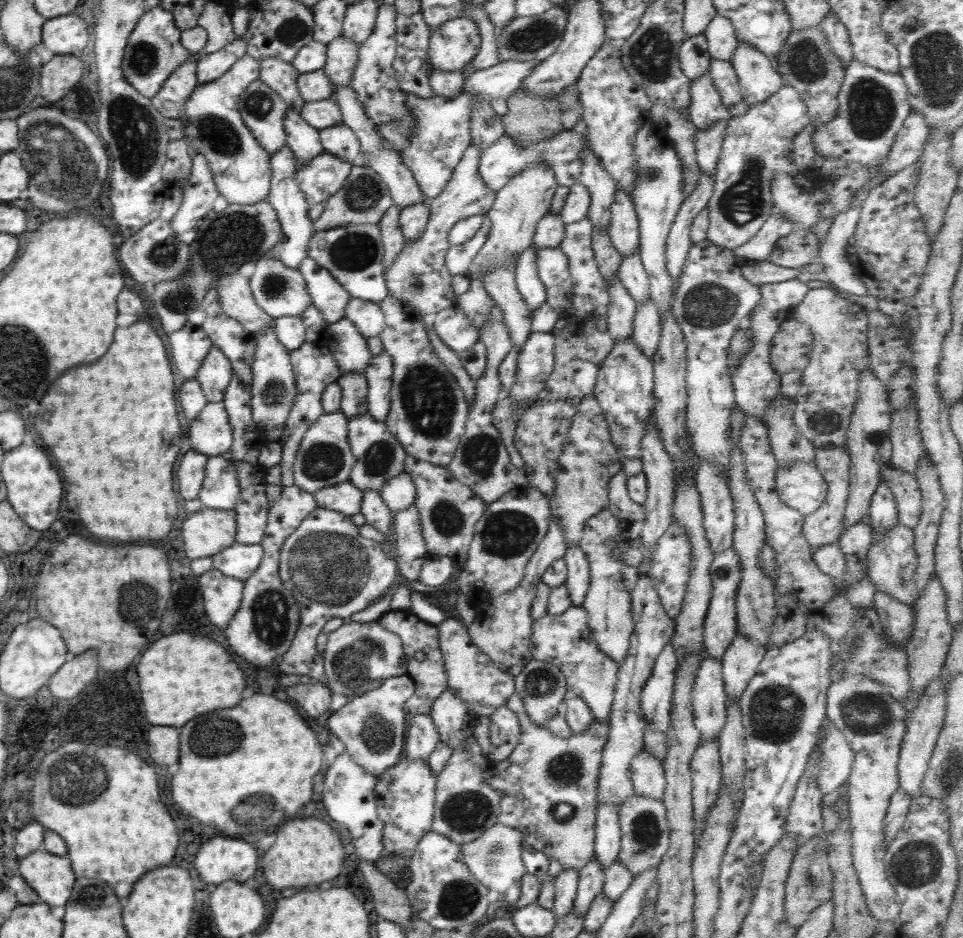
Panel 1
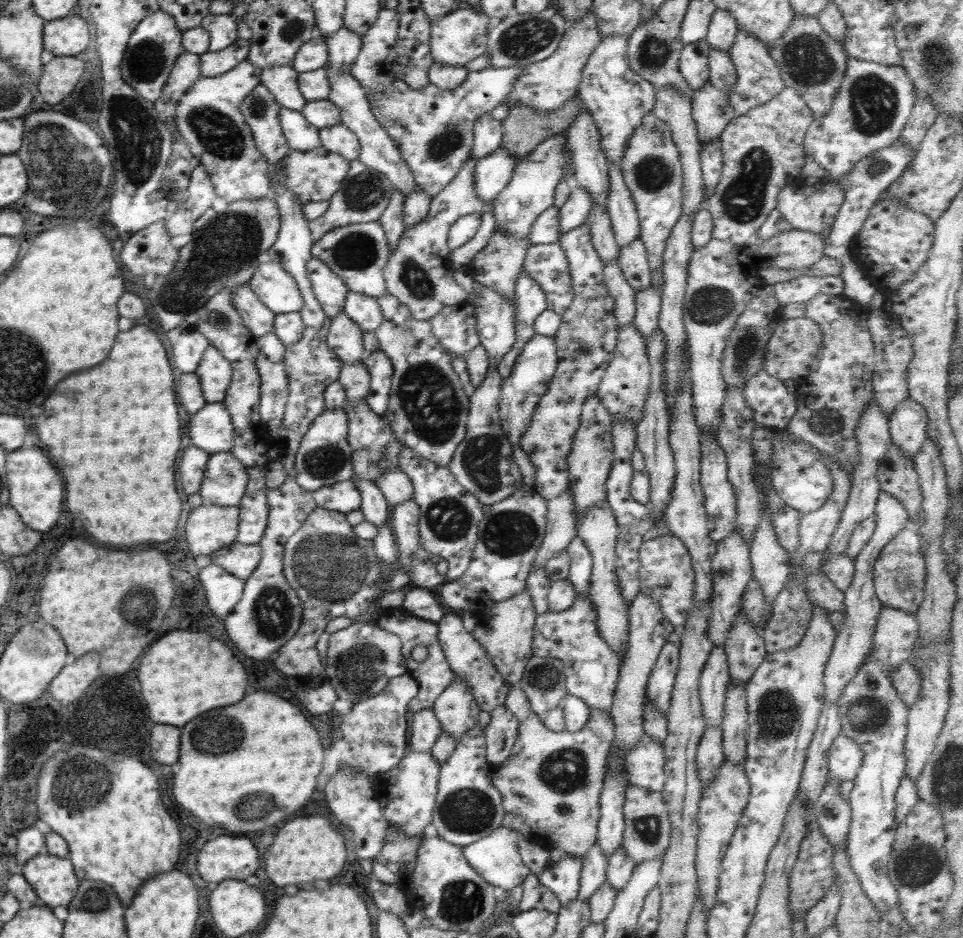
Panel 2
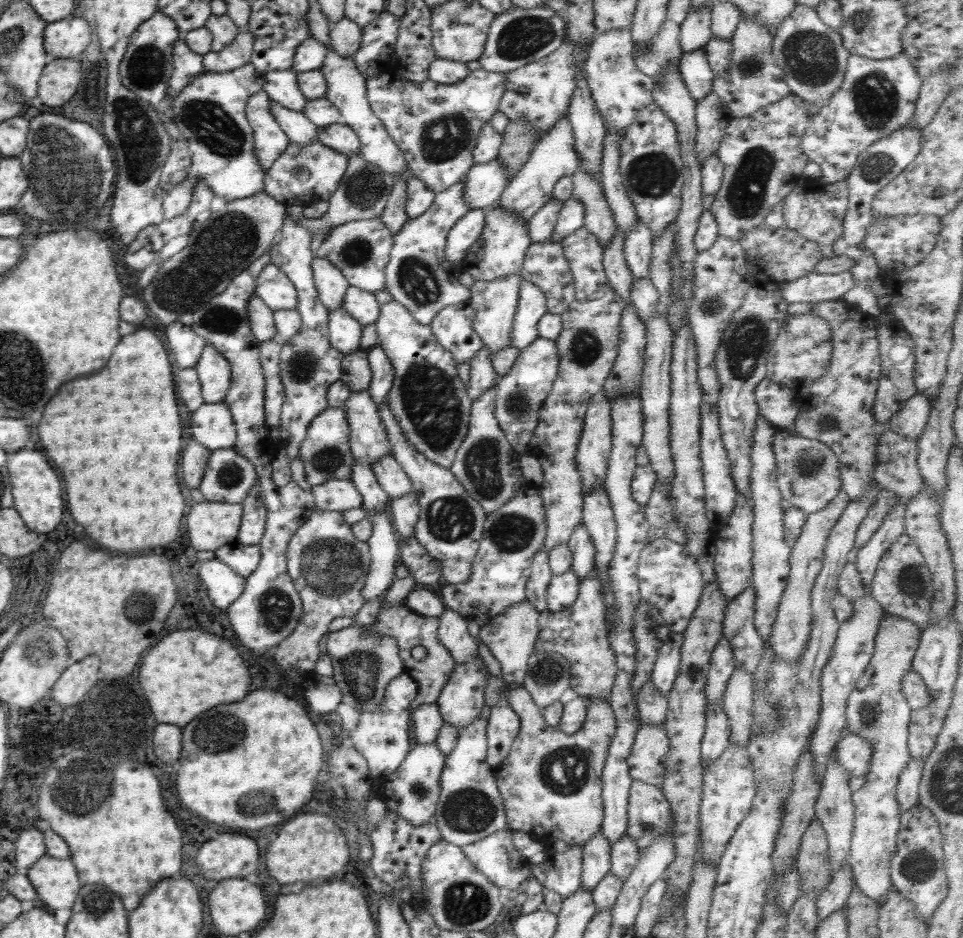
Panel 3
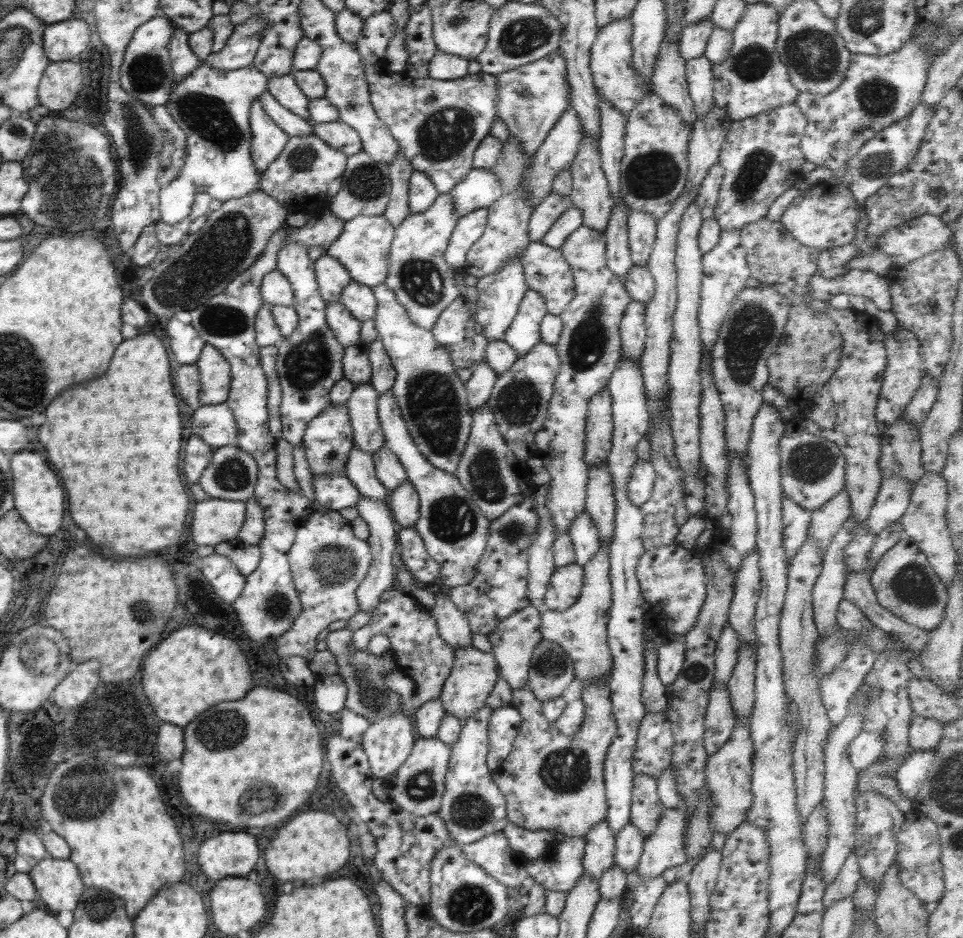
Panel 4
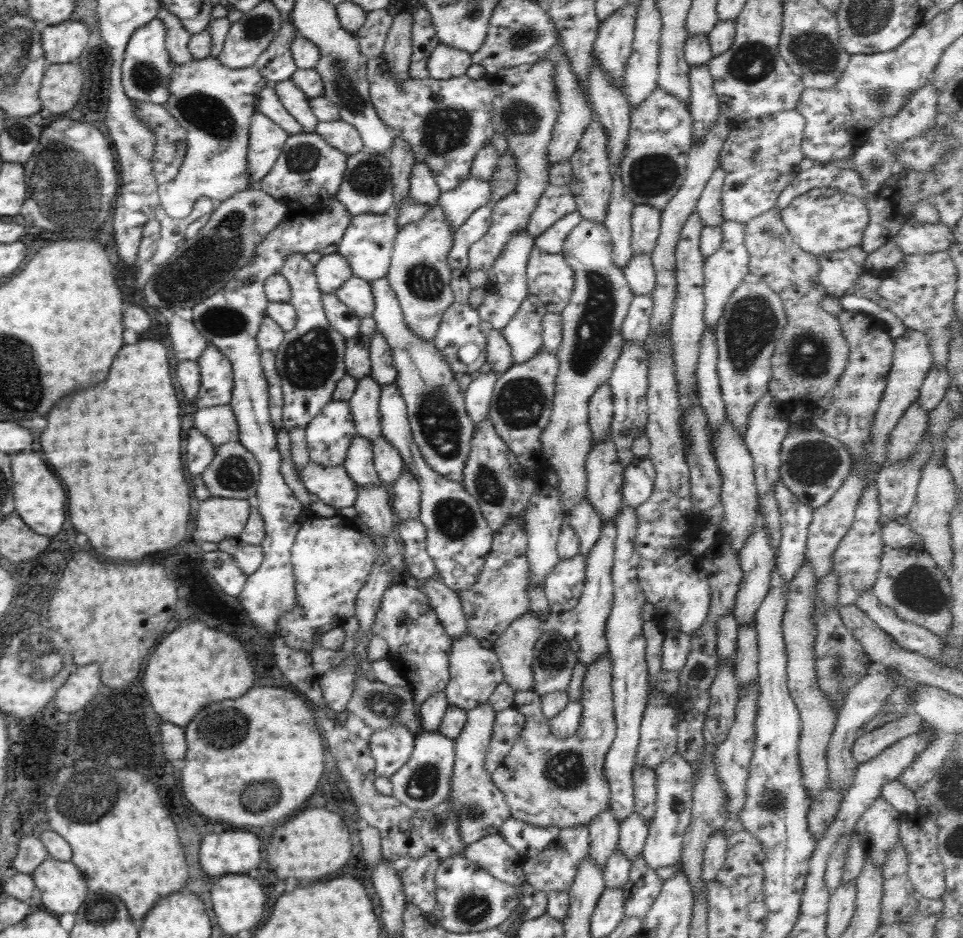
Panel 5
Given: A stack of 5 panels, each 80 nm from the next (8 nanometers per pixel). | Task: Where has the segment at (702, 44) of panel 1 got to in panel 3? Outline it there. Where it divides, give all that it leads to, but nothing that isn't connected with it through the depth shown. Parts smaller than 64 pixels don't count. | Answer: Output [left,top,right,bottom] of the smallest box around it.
[678,47,715,102]

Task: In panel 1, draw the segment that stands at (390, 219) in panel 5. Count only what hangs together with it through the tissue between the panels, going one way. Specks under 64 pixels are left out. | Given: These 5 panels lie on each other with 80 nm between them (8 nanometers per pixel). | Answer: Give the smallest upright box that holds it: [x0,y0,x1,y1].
[308,224,390,303]

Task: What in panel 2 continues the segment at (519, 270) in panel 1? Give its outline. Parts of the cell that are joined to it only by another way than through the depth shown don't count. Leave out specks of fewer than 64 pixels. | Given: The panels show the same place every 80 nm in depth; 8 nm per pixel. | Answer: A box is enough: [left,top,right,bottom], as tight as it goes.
[515,270,547,344]

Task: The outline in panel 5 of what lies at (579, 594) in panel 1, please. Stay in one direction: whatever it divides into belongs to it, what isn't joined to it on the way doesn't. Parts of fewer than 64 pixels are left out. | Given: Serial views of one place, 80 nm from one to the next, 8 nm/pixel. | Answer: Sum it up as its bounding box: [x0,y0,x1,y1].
[566,498,603,558]

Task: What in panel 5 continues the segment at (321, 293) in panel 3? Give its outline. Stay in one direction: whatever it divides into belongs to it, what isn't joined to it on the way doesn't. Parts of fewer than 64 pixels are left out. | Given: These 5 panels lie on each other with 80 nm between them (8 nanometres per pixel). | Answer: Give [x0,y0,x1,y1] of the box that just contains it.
[315,253,352,294]

